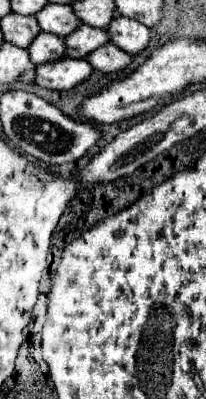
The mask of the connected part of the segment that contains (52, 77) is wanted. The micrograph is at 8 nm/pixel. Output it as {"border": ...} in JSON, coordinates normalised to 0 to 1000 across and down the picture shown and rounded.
{"border":[[[301,143],[282,153],[233,153],[175,168],[175,193],[204,198],[204,218],[223,223],[350,223],[388,203],[408,203],[437,188],[447,168],[408,148],[350,148]]]}

